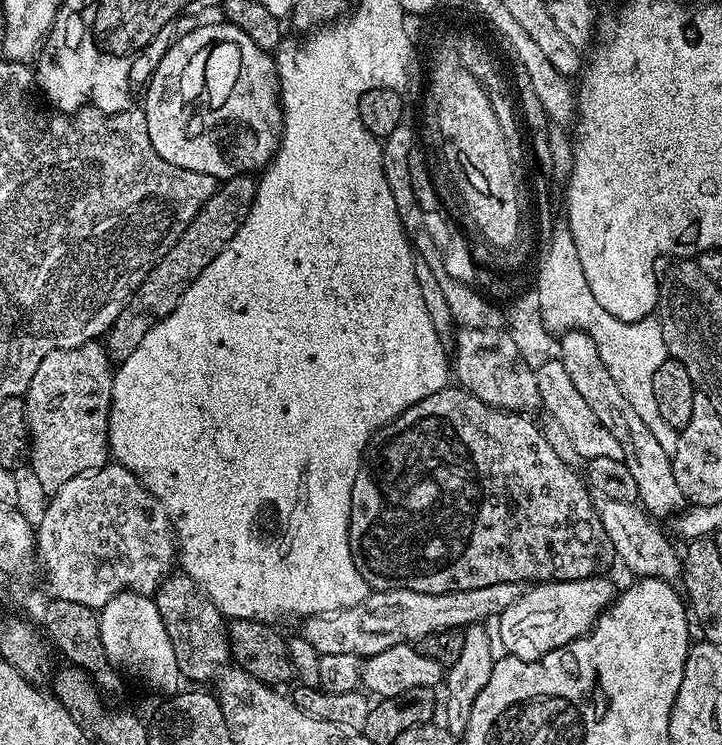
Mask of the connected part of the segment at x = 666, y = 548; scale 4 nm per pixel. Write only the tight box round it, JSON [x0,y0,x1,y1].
[594,496,681,582]

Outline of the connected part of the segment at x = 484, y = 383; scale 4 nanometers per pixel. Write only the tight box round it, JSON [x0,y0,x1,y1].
[452,328,541,413]

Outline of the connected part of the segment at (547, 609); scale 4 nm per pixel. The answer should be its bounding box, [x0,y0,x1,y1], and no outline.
[499,575,614,660]

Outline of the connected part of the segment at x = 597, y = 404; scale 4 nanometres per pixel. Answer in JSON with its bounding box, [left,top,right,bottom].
[558,330,686,518]

